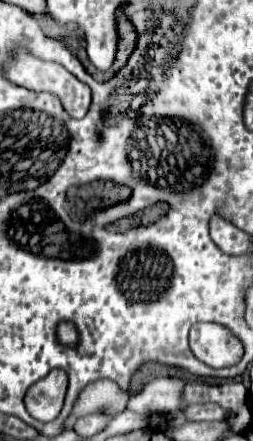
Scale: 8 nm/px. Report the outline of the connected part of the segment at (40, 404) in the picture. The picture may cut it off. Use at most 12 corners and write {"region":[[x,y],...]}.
{"region":[[51,370],[29,388],[29,414],[51,422],[59,416],[67,372]]}

